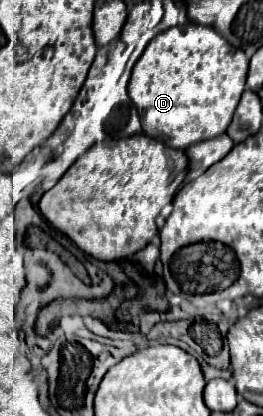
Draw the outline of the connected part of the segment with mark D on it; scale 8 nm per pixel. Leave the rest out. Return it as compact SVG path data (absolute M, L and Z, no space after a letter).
M189 22L157 34L129 80L129 96L139 110L143 132L181 150L223 134L245 90L247 70L245 52L229 46L209 26Z

